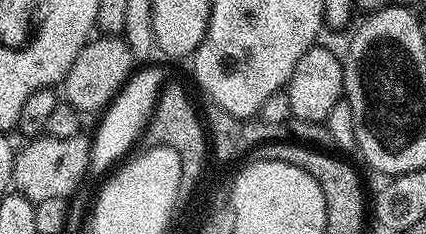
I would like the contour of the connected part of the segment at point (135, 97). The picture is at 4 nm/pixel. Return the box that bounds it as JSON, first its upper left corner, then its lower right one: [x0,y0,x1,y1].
[89,66,167,175]

